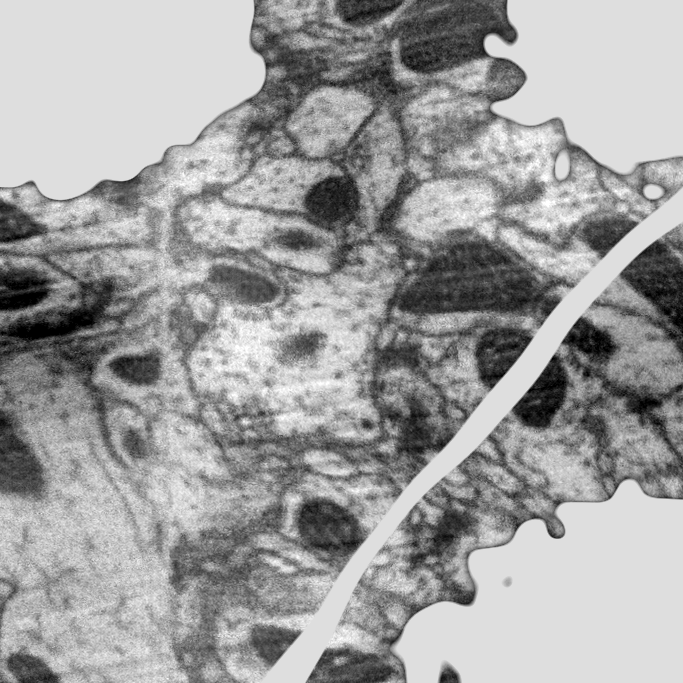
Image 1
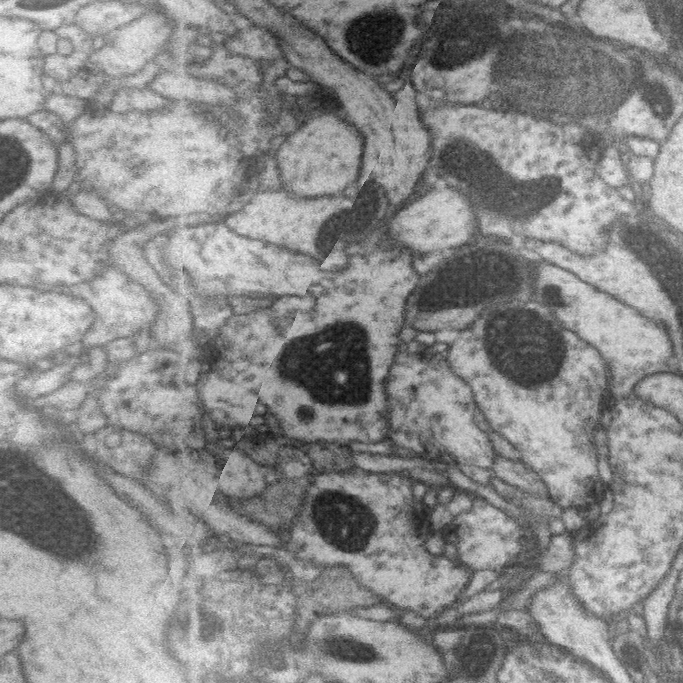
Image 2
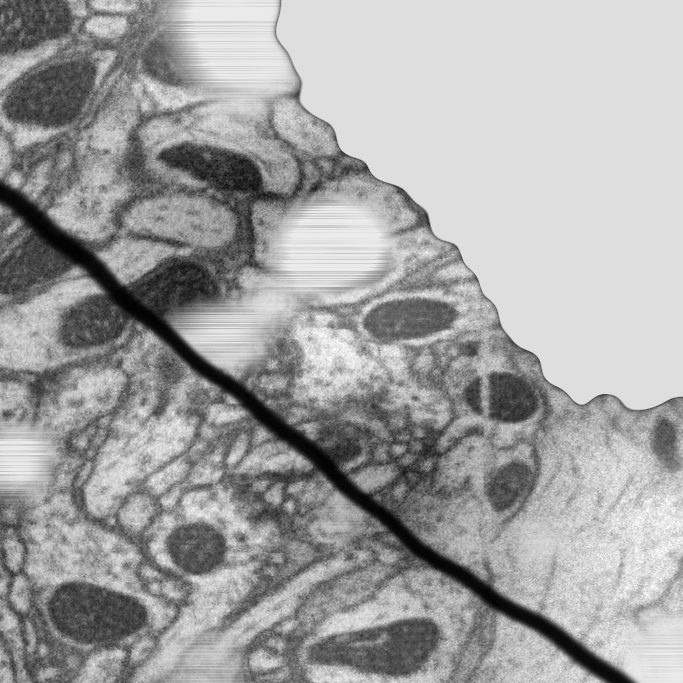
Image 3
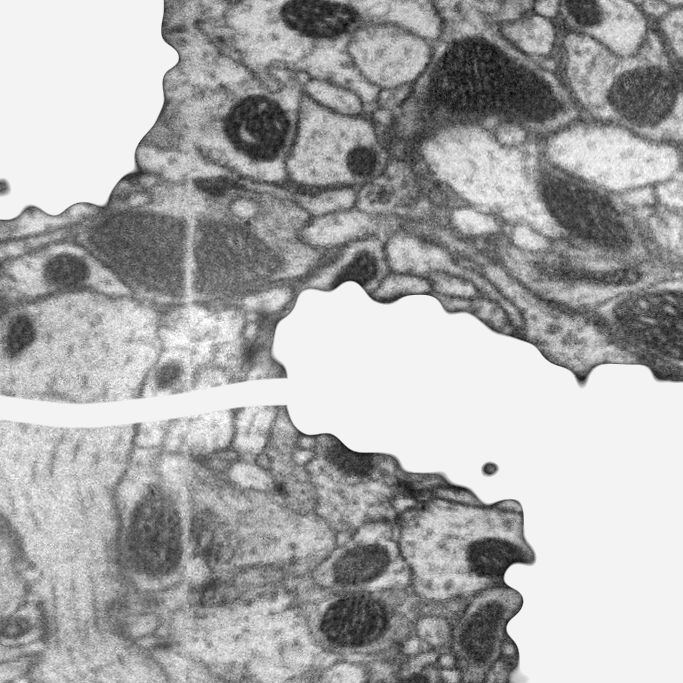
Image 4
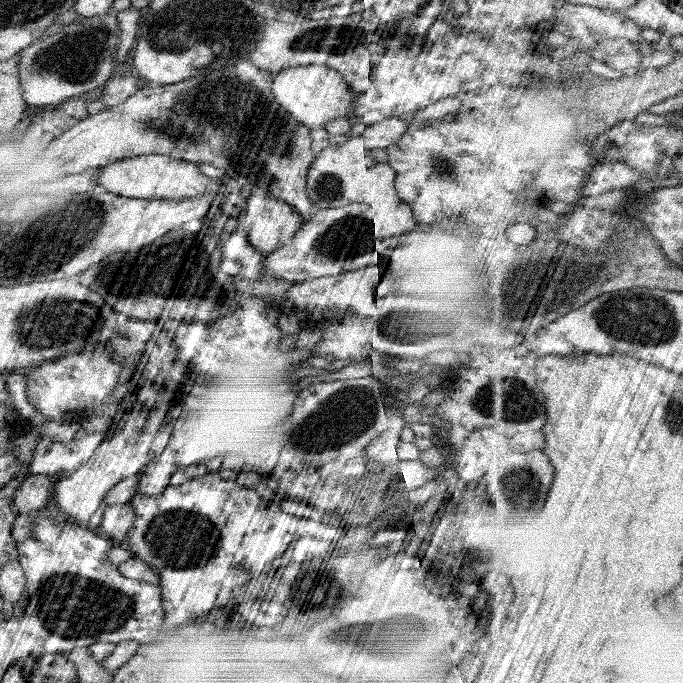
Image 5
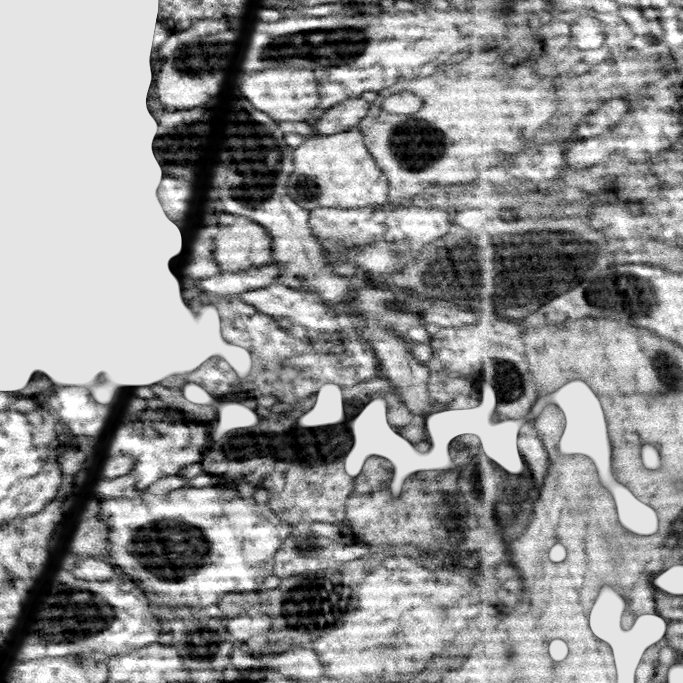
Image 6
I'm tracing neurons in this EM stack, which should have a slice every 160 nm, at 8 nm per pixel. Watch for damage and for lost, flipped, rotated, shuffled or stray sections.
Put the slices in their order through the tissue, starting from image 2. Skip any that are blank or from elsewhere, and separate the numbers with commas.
2, 1, 3, 5, 6, 4

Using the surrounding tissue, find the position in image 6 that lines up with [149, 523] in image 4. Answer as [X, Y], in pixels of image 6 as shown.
[524, 498]

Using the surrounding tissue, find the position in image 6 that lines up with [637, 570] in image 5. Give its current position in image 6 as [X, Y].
[630, 553]

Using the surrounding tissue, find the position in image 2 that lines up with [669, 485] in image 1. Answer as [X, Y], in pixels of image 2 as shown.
[664, 462]

